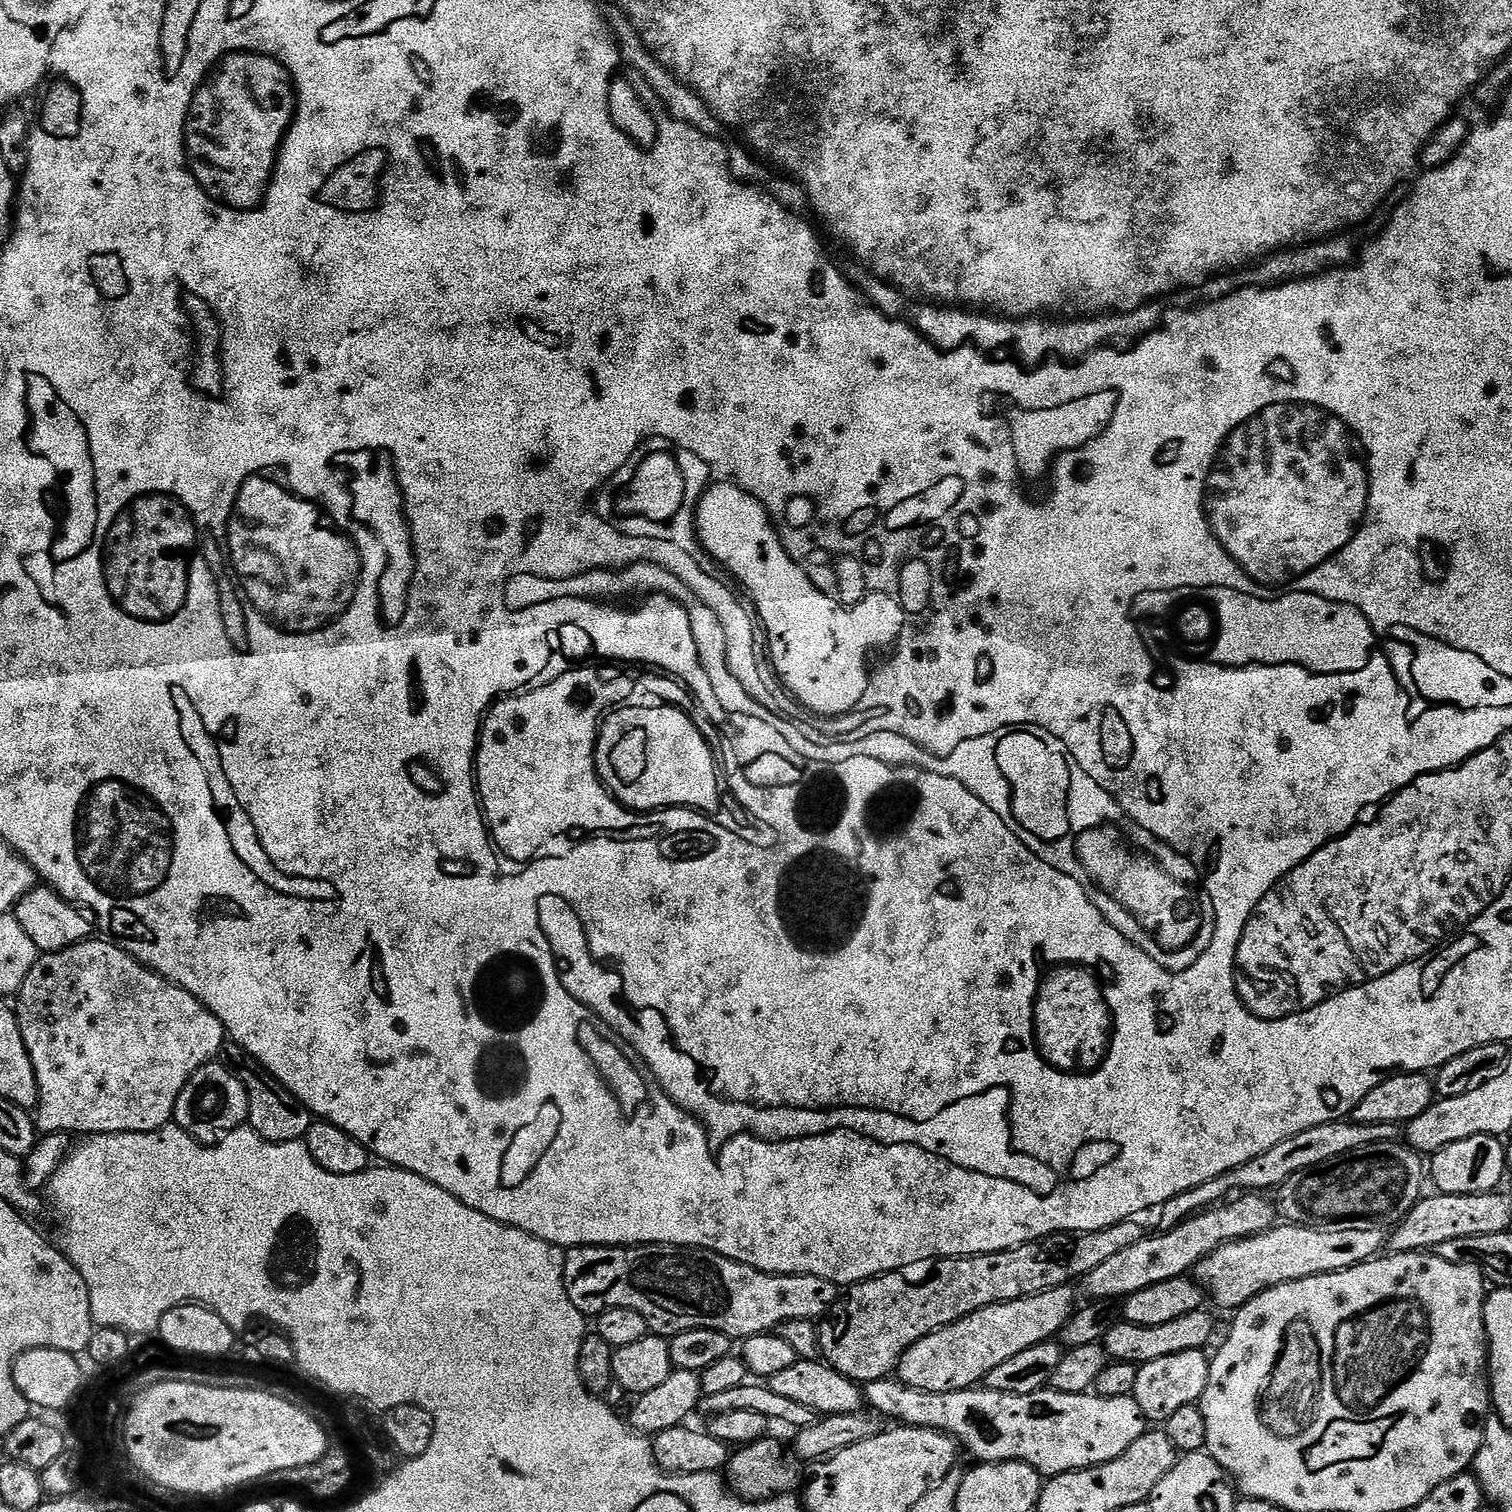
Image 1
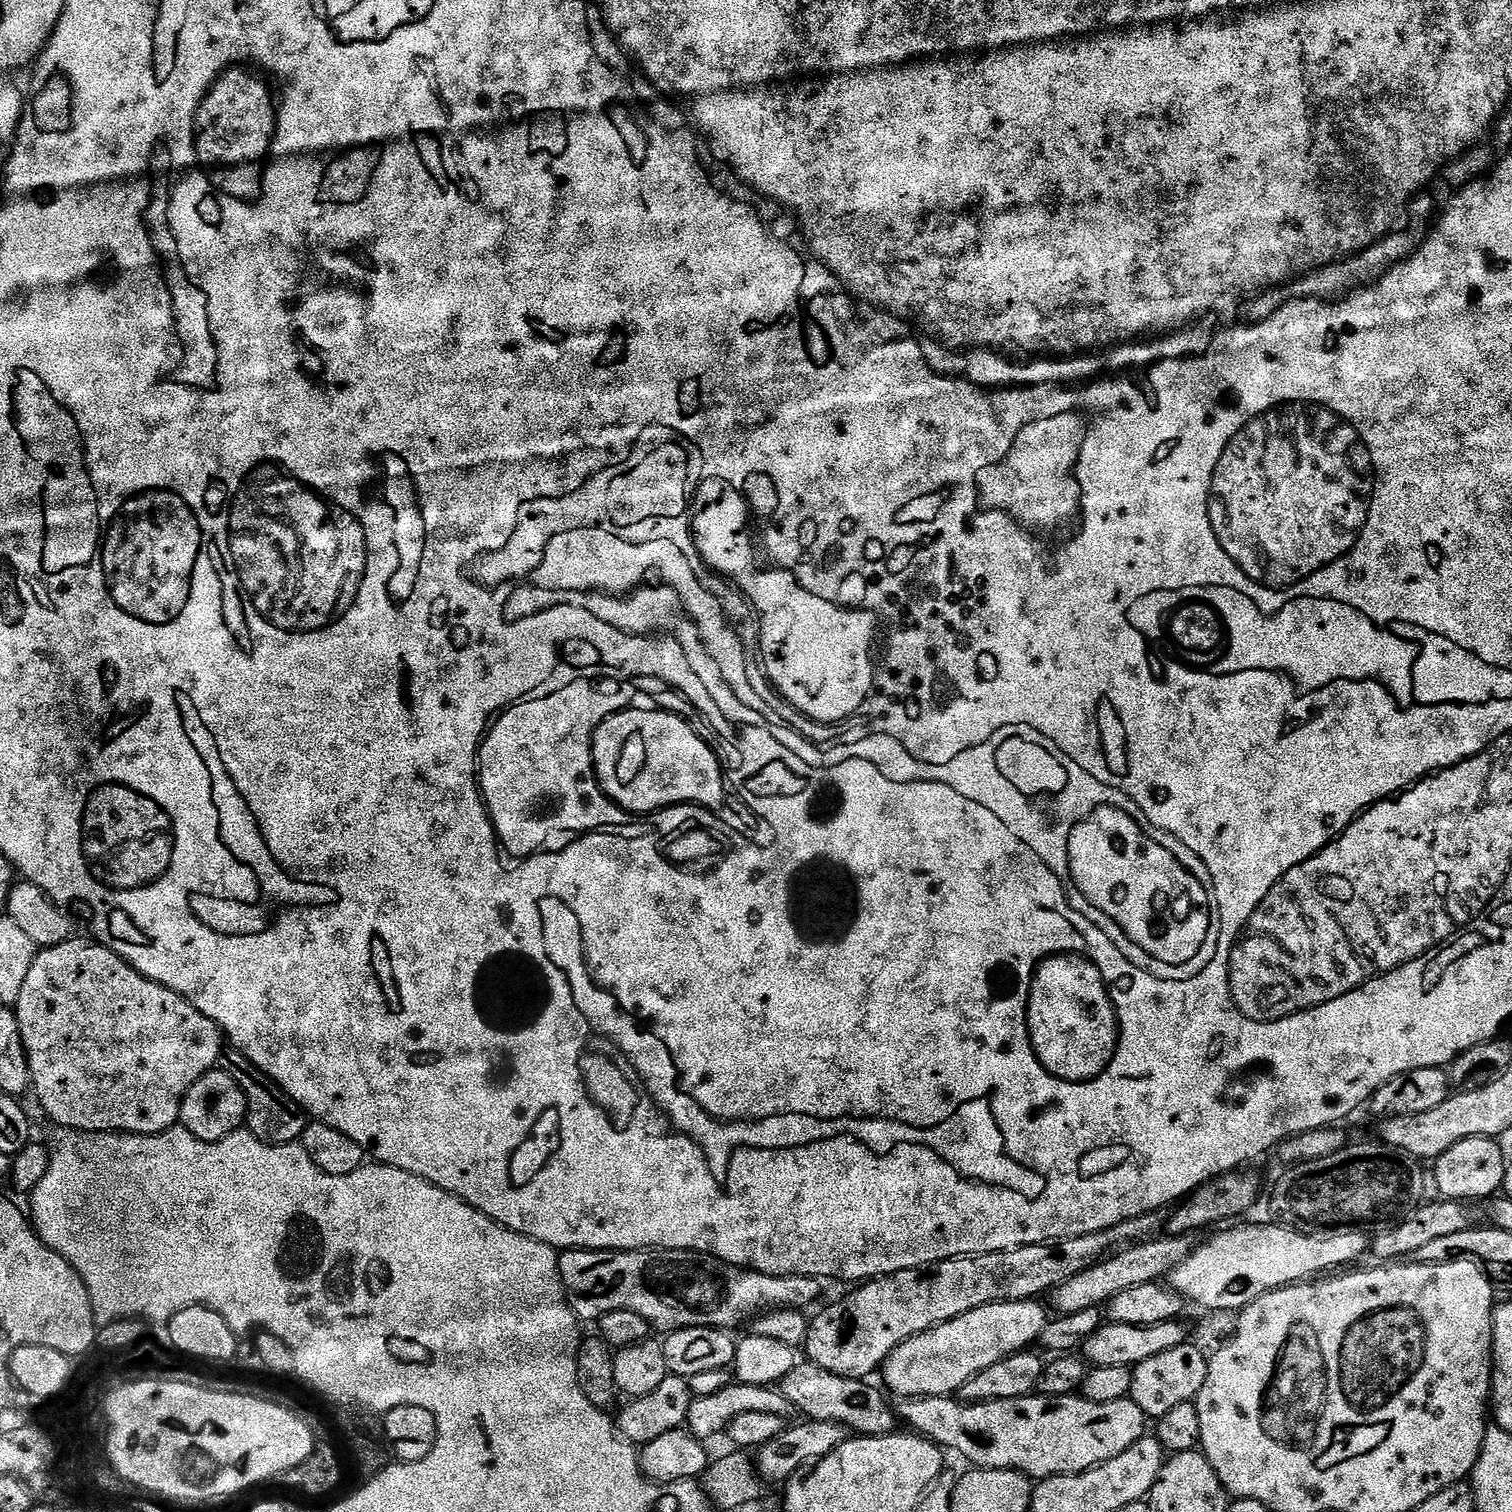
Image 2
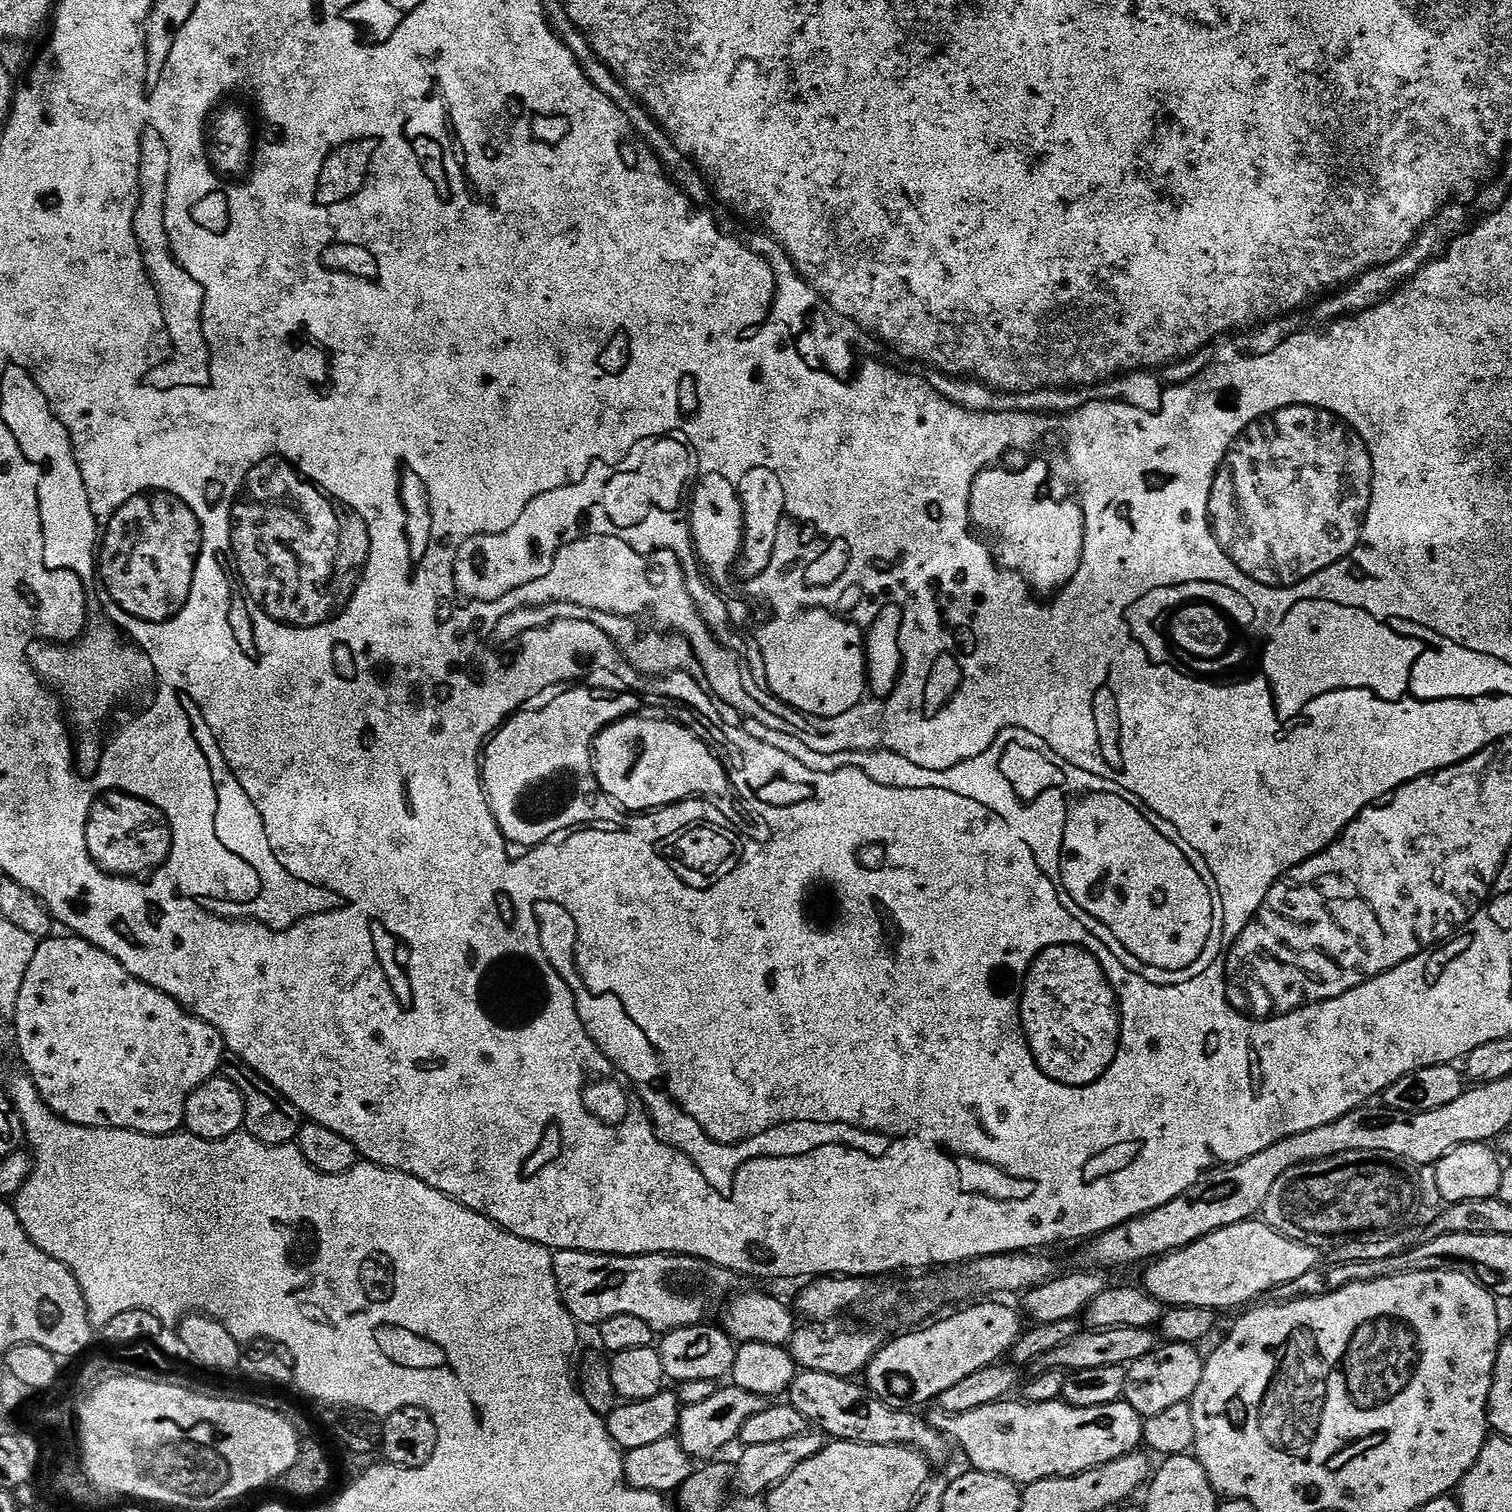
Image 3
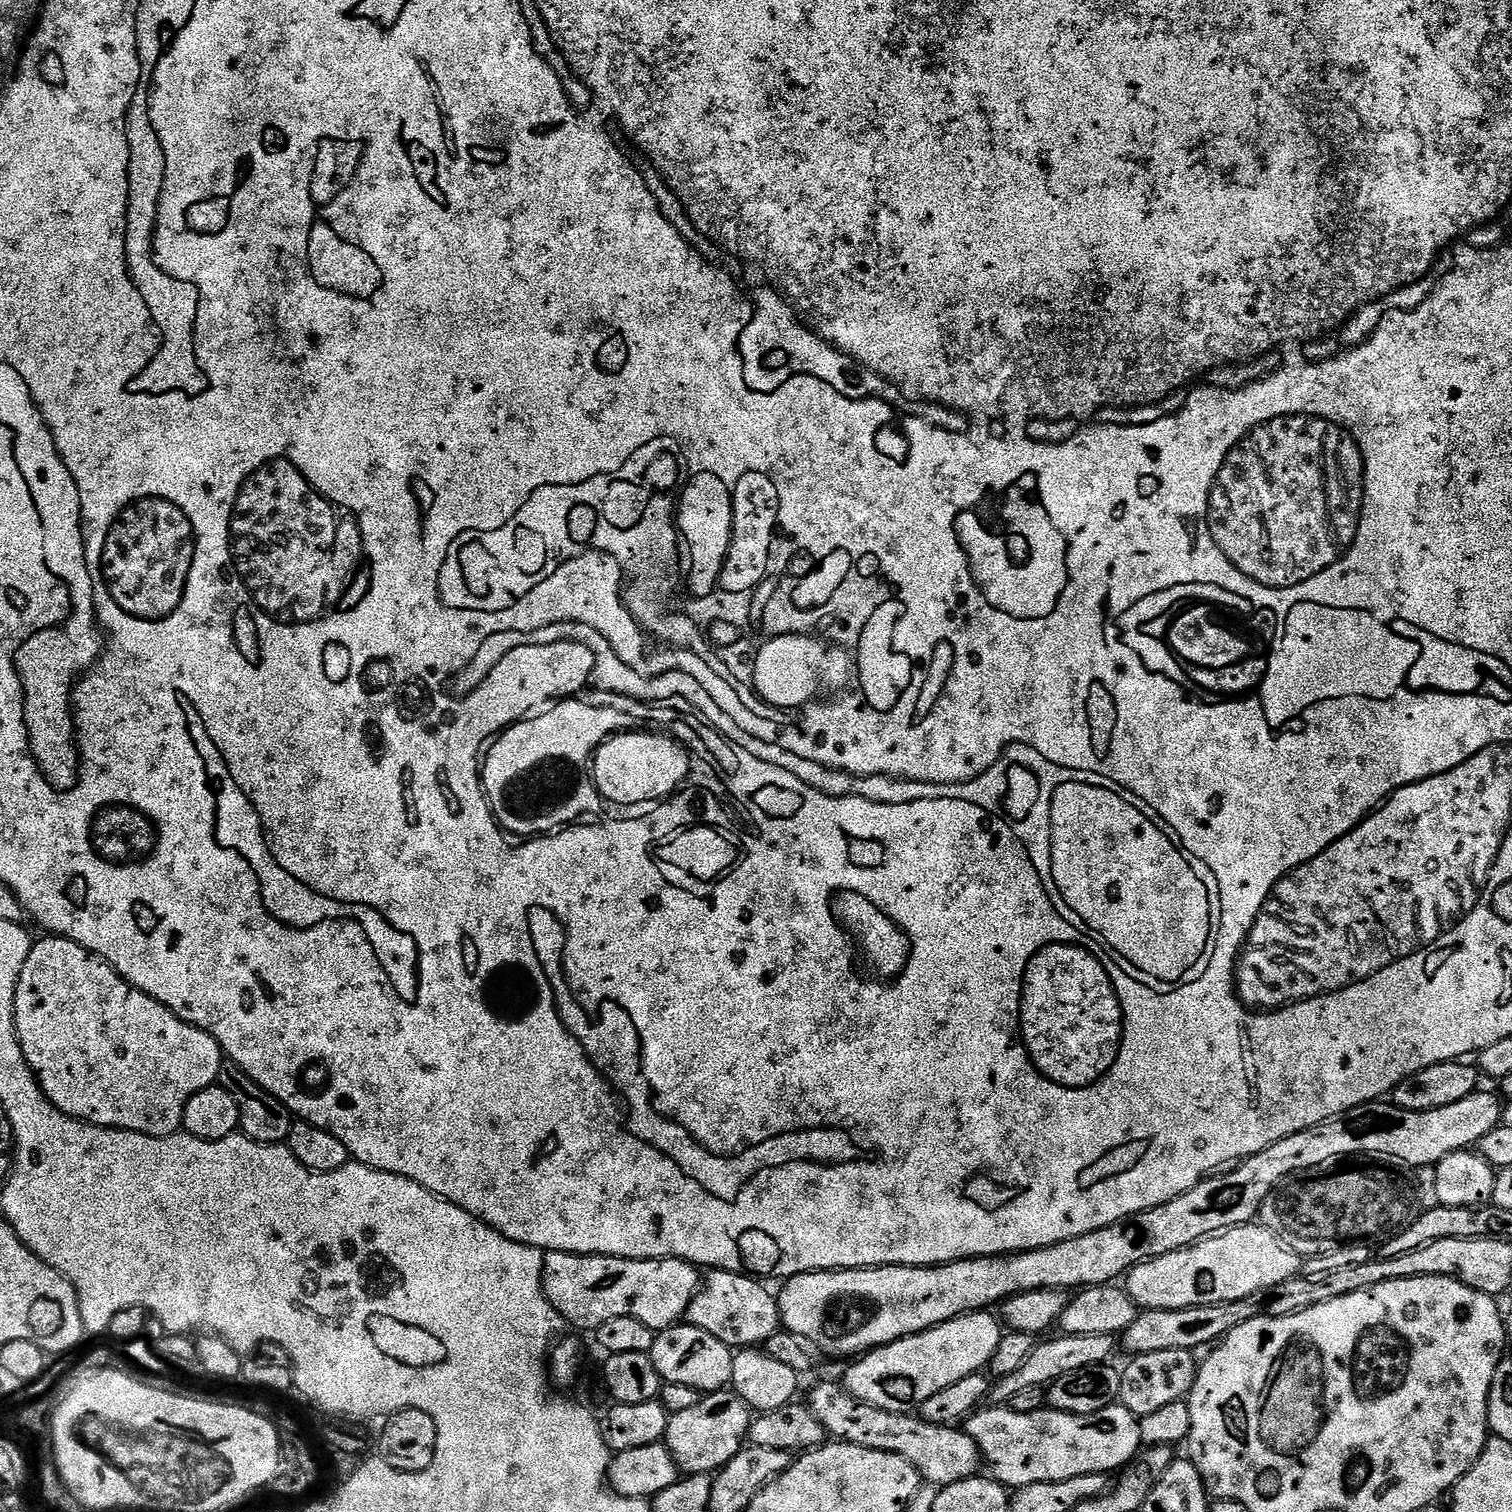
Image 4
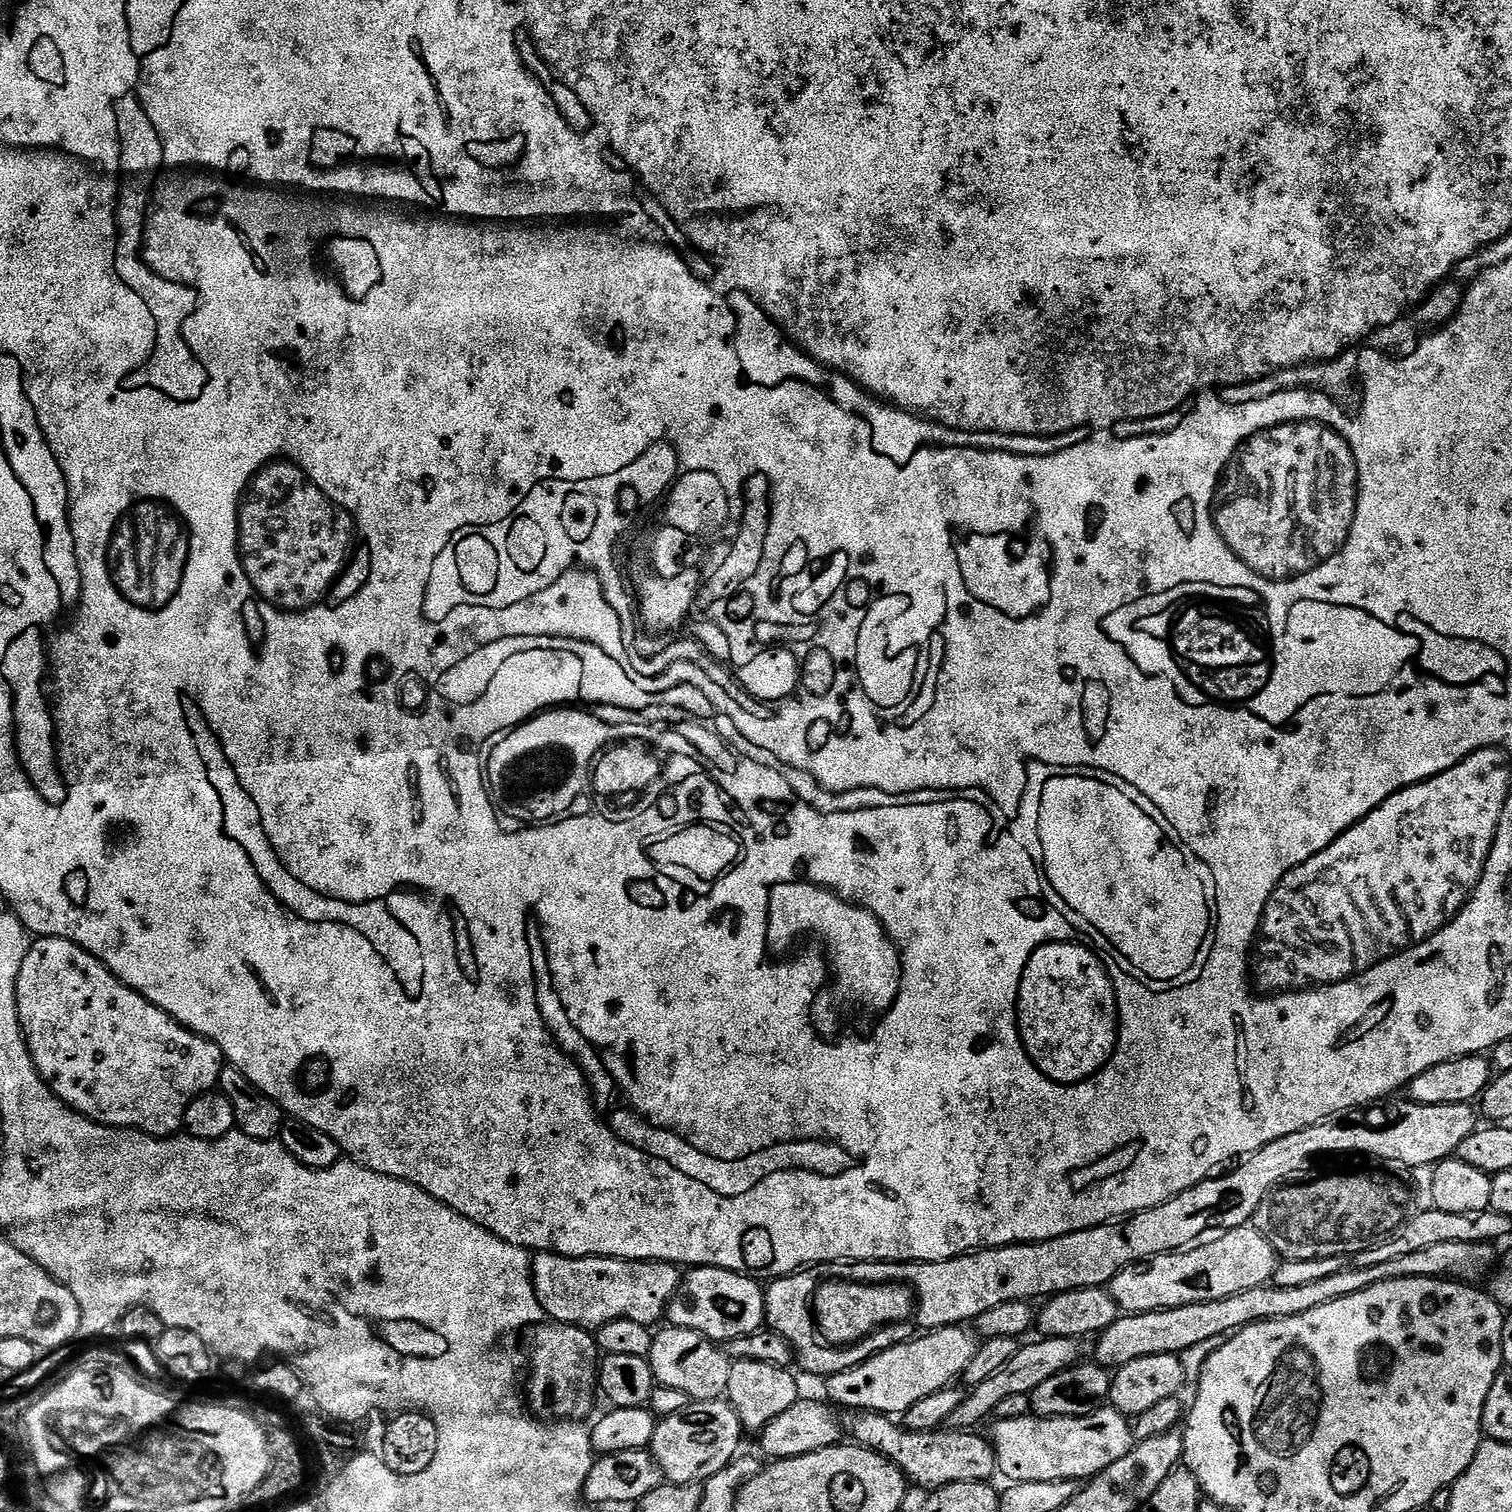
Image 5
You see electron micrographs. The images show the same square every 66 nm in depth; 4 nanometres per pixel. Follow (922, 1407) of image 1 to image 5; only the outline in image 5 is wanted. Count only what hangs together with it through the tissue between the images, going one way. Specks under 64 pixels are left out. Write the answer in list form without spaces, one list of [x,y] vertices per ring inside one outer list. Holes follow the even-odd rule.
[[[1111,1406],[1102,1407],[1094,1414],[1078,1418],[1042,1418],[1029,1414],[1022,1418],[996,1420],[993,1425],[990,1443],[996,1452],[996,1467],[999,1475],[1004,1475],[1005,1481],[1013,1484],[1063,1480],[1087,1482],[1092,1477],[1099,1476],[1102,1470],[1114,1466],[1118,1458],[1126,1458],[1126,1454],[1130,1454],[1134,1447],[1129,1417],[1123,1416],[1117,1408]]]

